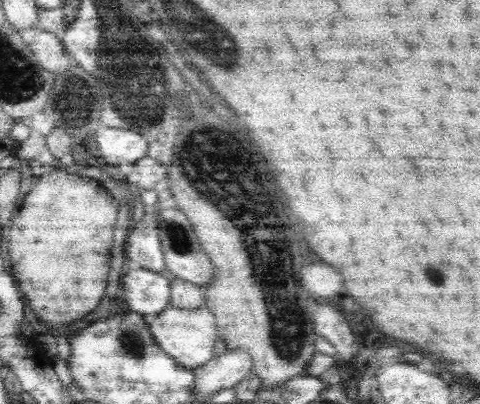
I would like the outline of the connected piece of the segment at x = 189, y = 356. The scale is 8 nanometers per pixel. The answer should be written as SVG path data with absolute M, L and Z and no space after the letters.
M168 305L163 311L149 318L149 325L157 345L183 367L193 370L214 357L213 345L217 341L218 331L215 317L205 307L185 309Z

